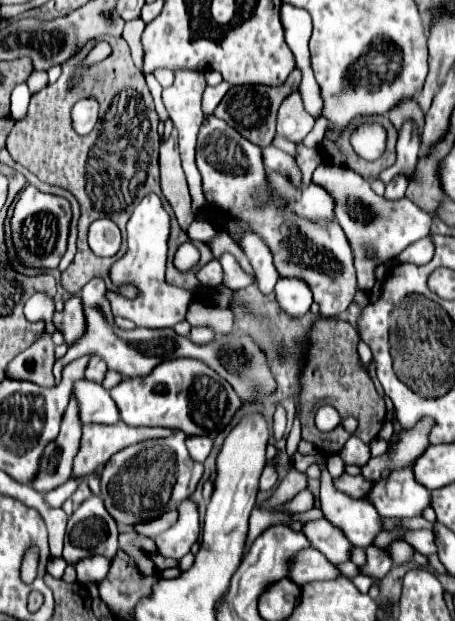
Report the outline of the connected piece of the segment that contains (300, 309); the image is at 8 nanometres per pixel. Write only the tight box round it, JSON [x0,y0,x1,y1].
[276,279,312,319]

